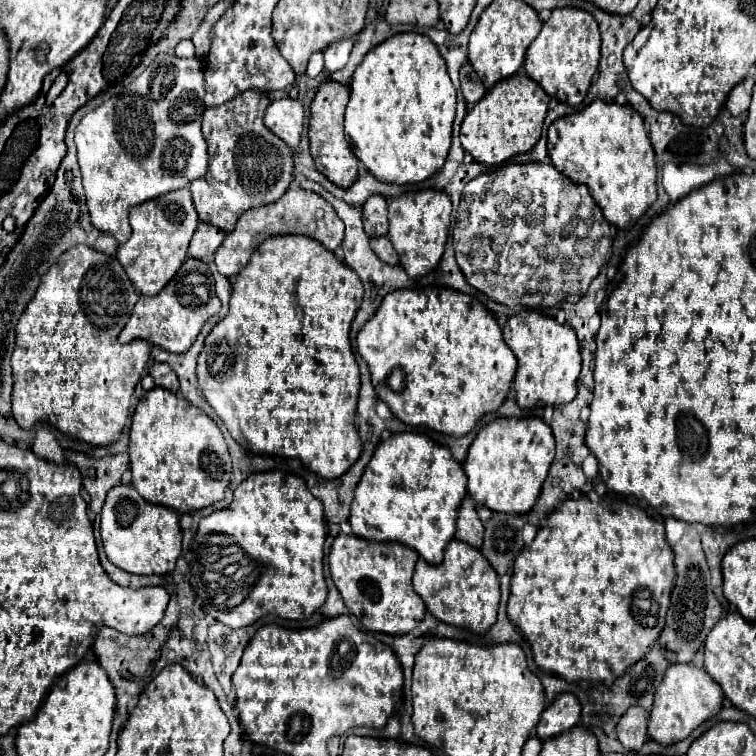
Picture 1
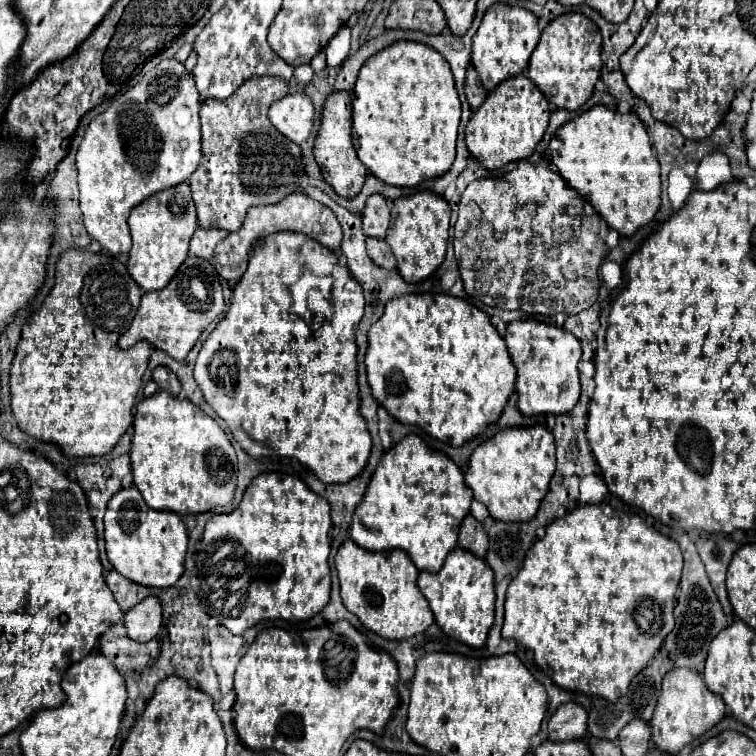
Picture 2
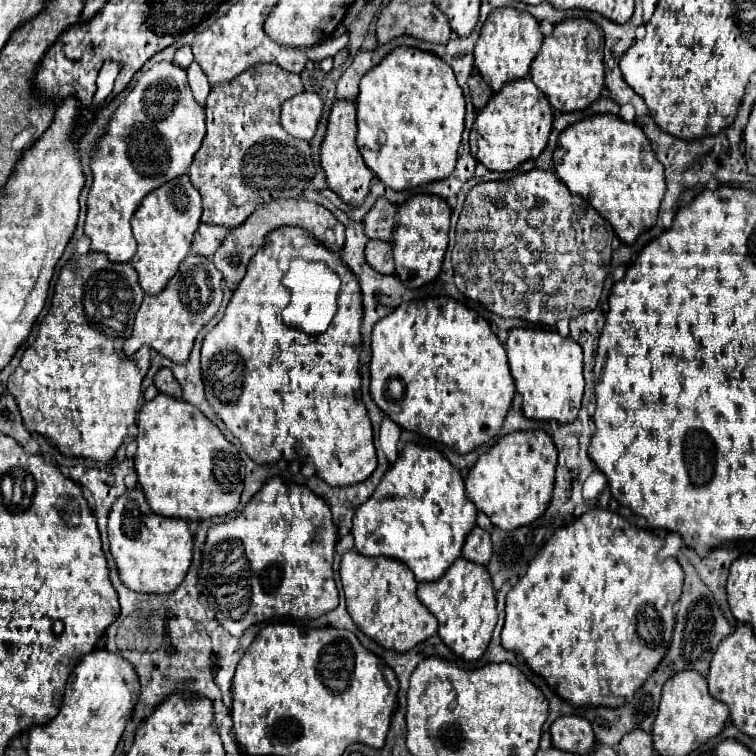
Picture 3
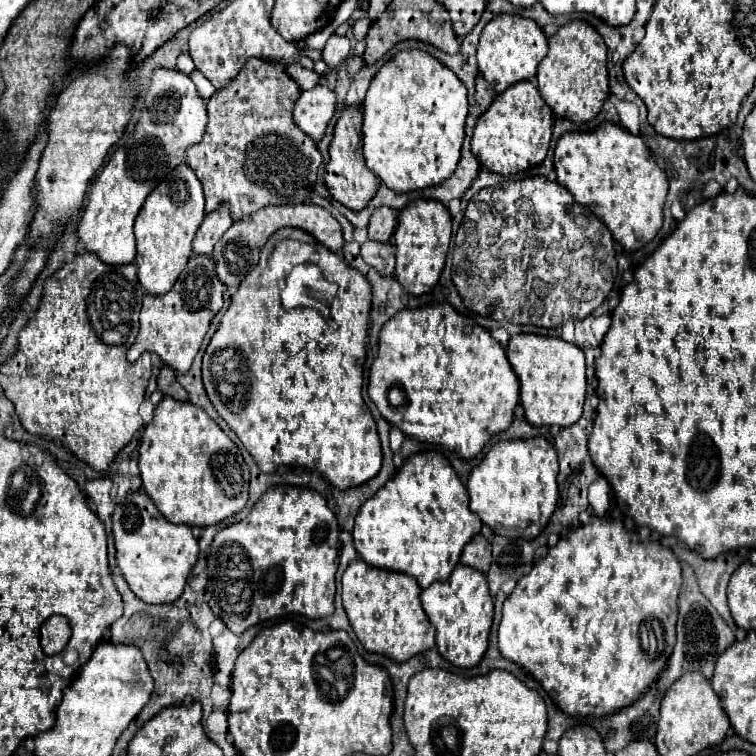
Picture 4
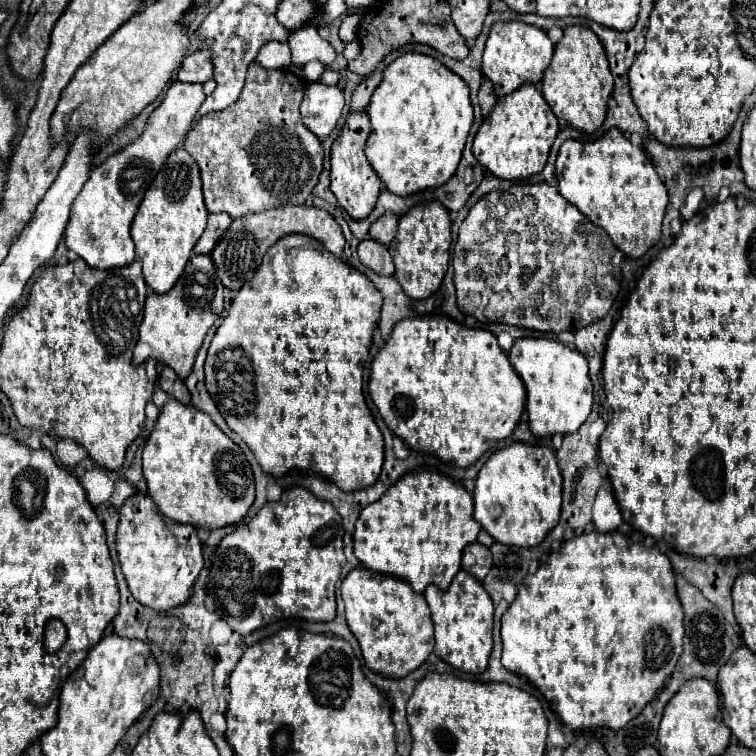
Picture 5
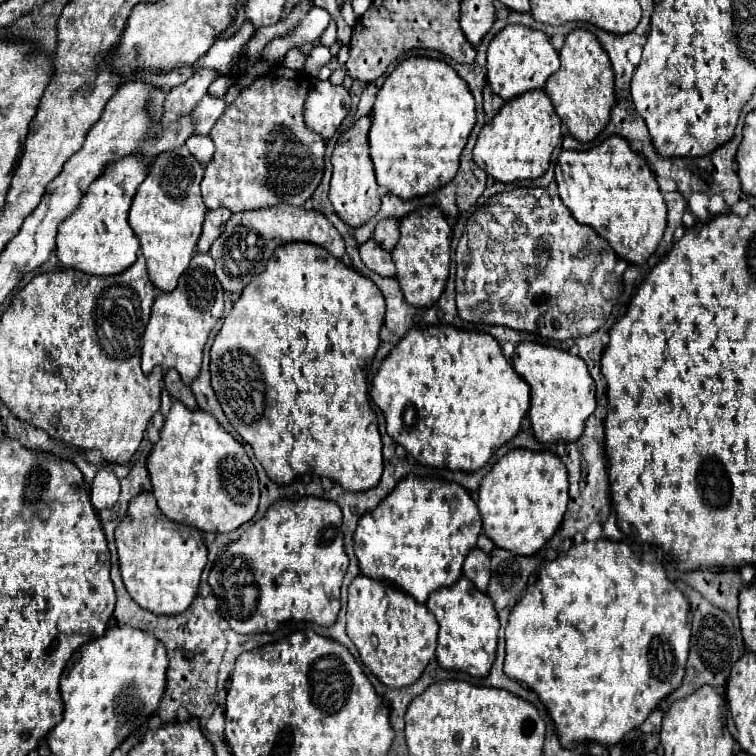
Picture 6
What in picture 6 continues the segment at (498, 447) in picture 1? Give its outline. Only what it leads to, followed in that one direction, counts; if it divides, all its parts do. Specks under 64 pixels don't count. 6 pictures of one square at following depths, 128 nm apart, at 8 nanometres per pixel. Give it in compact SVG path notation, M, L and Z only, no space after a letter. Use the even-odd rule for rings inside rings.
M516 448L506 452L494 466L492 470L482 478L480 488L478 488L478 510L484 522L484 534L504 550L510 550L514 554L524 554L532 556L538 552L548 538L558 530L564 512L568 504L568 480L566 480L566 468L562 460L552 454L552 452L534 452L526 448Z

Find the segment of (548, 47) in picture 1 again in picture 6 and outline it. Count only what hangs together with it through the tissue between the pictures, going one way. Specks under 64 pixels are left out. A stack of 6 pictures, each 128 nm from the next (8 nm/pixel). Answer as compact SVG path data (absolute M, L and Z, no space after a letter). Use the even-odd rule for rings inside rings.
M576 28L566 36L564 48L560 50L560 70L548 78L544 92L574 138L590 142L608 124L614 106L614 70L592 32Z

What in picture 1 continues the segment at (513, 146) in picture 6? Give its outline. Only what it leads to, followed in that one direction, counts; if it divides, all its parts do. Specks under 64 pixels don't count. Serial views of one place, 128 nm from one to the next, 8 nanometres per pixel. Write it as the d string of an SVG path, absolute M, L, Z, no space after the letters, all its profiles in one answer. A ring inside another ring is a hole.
M524 72L494 84L486 96L474 104L462 122L460 142L464 150L480 164L494 166L516 154L528 152L542 134L542 124L548 112L548 94L532 82Z

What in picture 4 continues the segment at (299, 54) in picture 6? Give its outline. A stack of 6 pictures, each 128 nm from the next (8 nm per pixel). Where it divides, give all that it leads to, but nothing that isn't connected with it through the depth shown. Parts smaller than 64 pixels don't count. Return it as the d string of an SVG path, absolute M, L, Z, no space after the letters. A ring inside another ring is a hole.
M332 34L326 42L326 48L324 48L324 60L330 68L336 68L340 66L346 56L350 54L350 40L346 36L338 36L338 34Z

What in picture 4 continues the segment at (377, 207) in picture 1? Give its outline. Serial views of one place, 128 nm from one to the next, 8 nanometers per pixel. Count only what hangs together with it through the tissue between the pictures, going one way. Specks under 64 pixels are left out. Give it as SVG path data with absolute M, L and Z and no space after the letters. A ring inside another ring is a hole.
M388 206L376 208L376 212L372 212L370 224L368 224L370 240L388 242L392 238L392 234L394 234L396 222L398 222L398 212L394 208L388 208Z

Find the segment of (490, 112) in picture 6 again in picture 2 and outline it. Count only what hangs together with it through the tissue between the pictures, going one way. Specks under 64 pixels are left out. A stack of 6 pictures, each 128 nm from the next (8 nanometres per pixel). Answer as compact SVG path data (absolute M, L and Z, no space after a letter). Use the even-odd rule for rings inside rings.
M468 66L468 72L466 72L466 84L464 84L466 88L466 98L468 98L468 104L472 106L472 110L476 110L482 102L484 102L484 98L486 98L486 90L484 90L484 86L482 86L482 82L480 82L480 78L478 78L478 74L476 74L476 70L474 70L474 66Z

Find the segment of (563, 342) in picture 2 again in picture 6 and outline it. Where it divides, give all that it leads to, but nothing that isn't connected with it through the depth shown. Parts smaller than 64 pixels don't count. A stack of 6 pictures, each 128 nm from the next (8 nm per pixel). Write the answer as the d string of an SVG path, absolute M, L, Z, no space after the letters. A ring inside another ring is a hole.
M520 342L512 356L514 370L530 386L532 432L540 442L572 442L584 432L586 418L596 408L596 384L580 356L572 356L556 346L538 342Z

